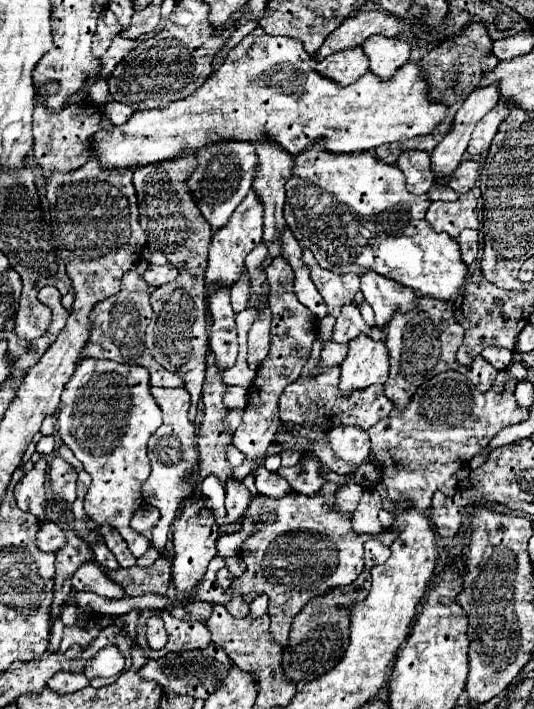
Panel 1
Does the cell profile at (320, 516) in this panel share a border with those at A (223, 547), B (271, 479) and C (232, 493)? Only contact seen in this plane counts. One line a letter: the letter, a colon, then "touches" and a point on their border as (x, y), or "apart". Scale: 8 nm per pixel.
A: touches (250, 534)
B: touches (272, 496)
C: touches (248, 505)

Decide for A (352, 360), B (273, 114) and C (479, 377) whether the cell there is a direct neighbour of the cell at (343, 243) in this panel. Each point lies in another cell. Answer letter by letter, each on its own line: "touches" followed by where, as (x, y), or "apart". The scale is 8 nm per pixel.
A: apart
B: touches (329, 151)
C: touches (435, 298)

